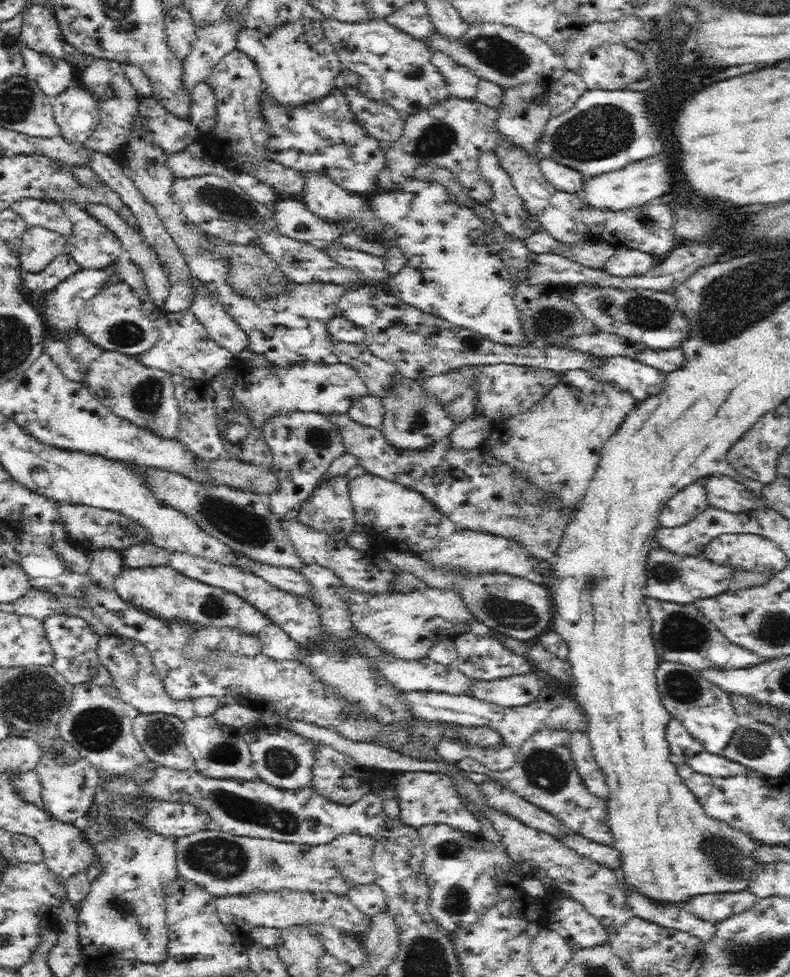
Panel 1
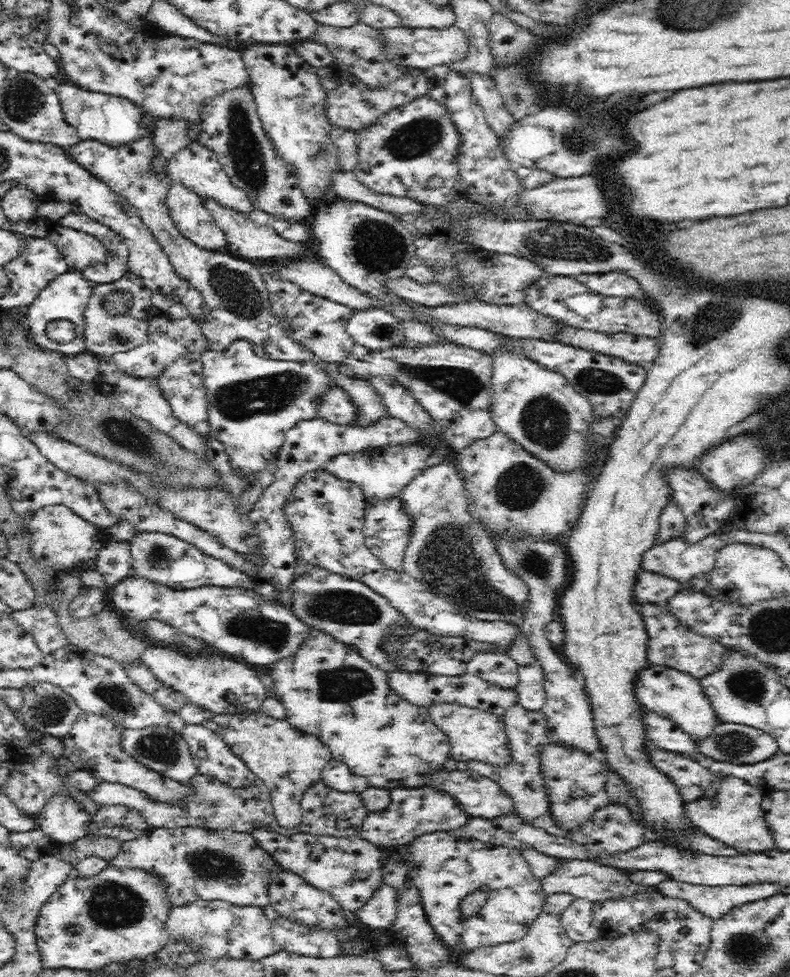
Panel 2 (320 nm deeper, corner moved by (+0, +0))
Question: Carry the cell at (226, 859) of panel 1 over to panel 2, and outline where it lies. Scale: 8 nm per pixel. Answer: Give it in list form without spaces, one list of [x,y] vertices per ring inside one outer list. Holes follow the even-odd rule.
[[[200,827],[154,829],[121,845],[111,864],[140,866],[160,874],[174,907],[189,905],[198,899],[268,907],[272,886],[281,882],[285,874],[274,855],[253,834]]]

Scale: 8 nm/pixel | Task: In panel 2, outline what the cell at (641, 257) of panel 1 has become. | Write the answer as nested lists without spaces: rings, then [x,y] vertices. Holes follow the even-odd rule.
[[[624,272],[579,274],[577,279],[590,290],[601,292],[606,296],[634,296],[640,290],[638,282],[628,278],[628,274],[624,274]]]

